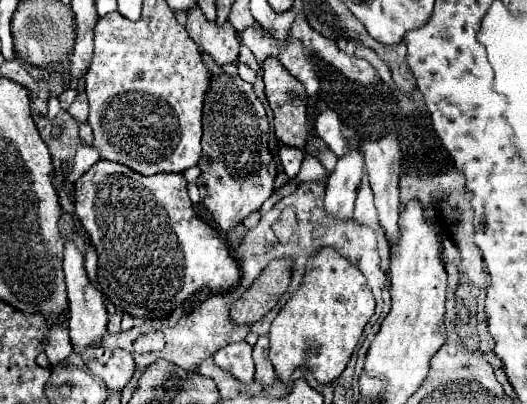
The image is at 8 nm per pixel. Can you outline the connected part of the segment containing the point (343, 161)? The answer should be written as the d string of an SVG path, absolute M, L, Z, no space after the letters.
M352 142L354 150L342 156L336 164L336 170L326 182L324 210L336 220L350 220L354 212L354 198L358 184L364 174L364 158L358 146Z

